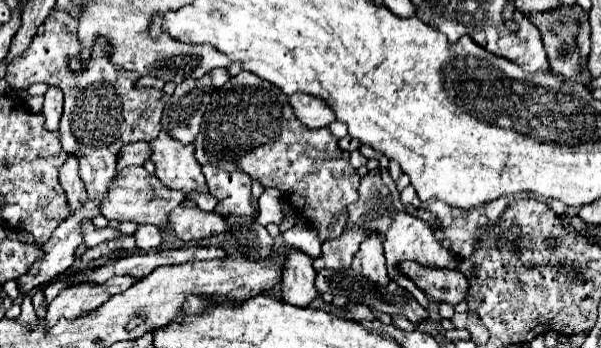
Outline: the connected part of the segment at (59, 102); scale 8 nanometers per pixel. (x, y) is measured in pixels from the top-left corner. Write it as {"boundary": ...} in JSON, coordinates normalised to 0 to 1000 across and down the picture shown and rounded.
{"boundary":[[[82,250],[75,267],[75,302],[72,302],[72,330],[75,330],[75,371],[78,376],[95,376],[98,371],[98,342],[105,319],[105,267],[98,250]]]}

